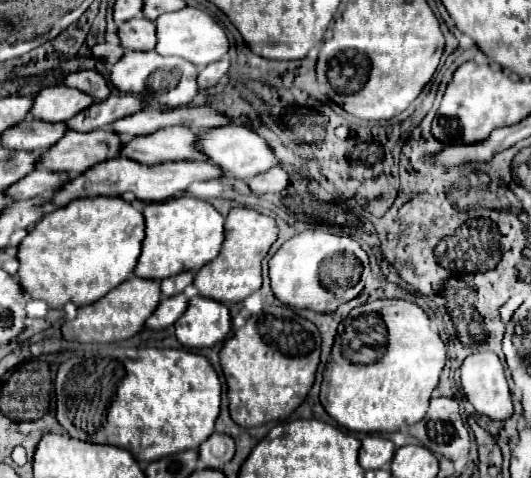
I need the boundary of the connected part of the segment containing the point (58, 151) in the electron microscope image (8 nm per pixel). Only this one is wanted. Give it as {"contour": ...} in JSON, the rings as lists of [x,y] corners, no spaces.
{"contour":[[[96,129],[88,133],[66,131],[66,137],[62,137],[58,145],[52,145],[50,151],[40,155],[38,165],[48,171],[80,175],[100,161],[118,157],[120,143],[120,135],[110,129]]]}

